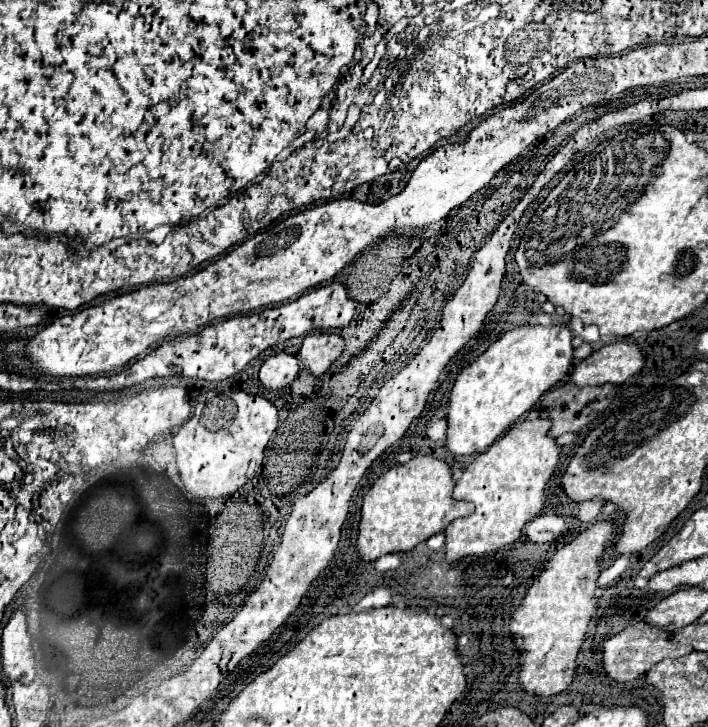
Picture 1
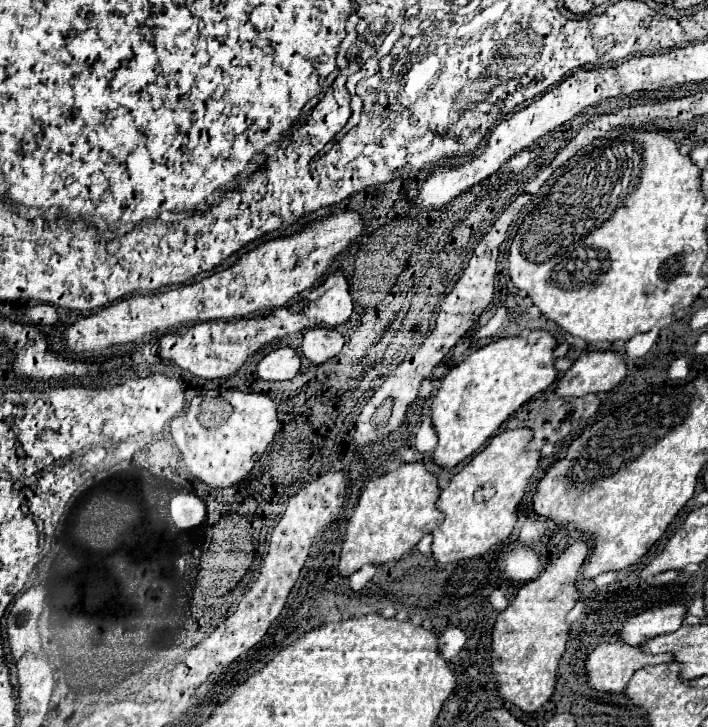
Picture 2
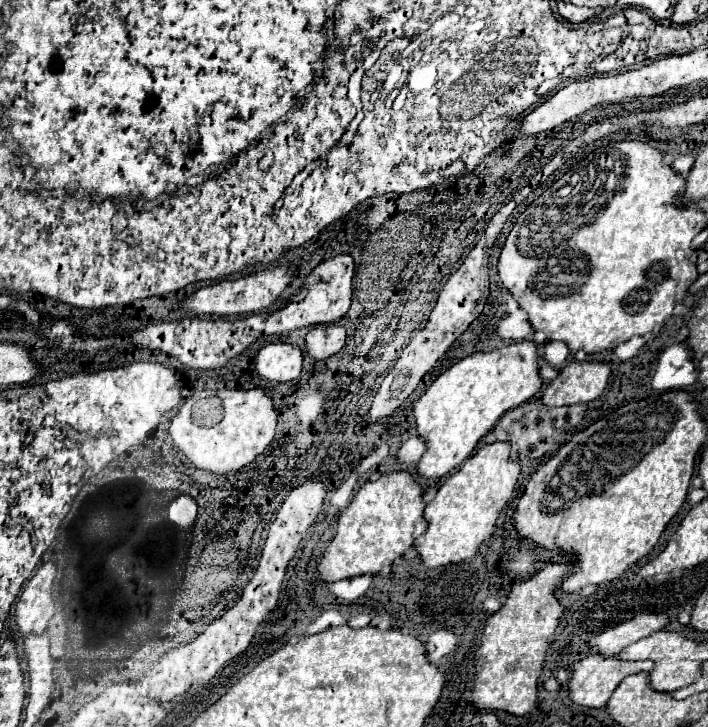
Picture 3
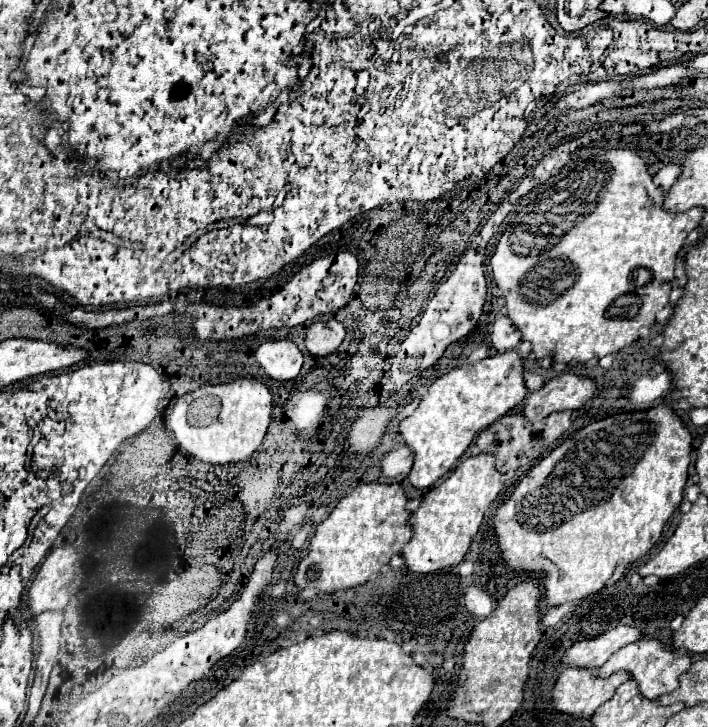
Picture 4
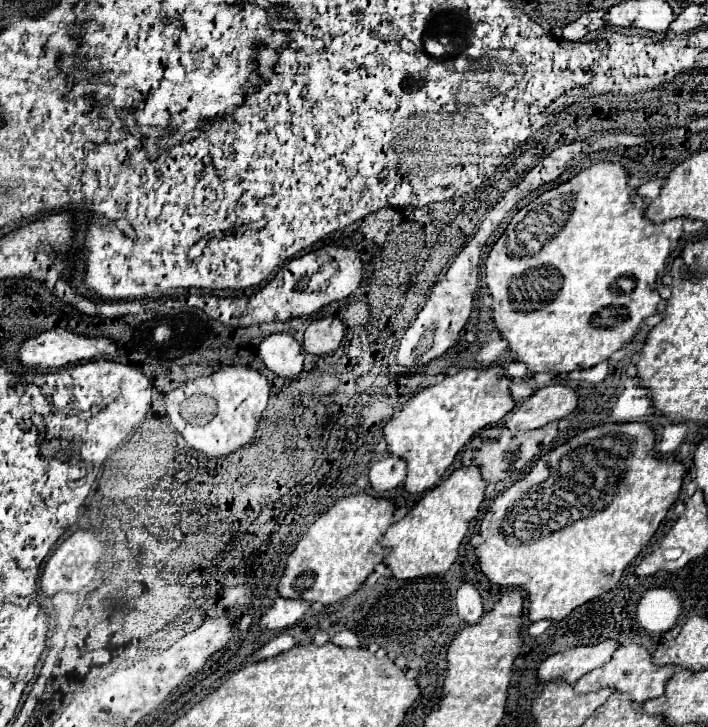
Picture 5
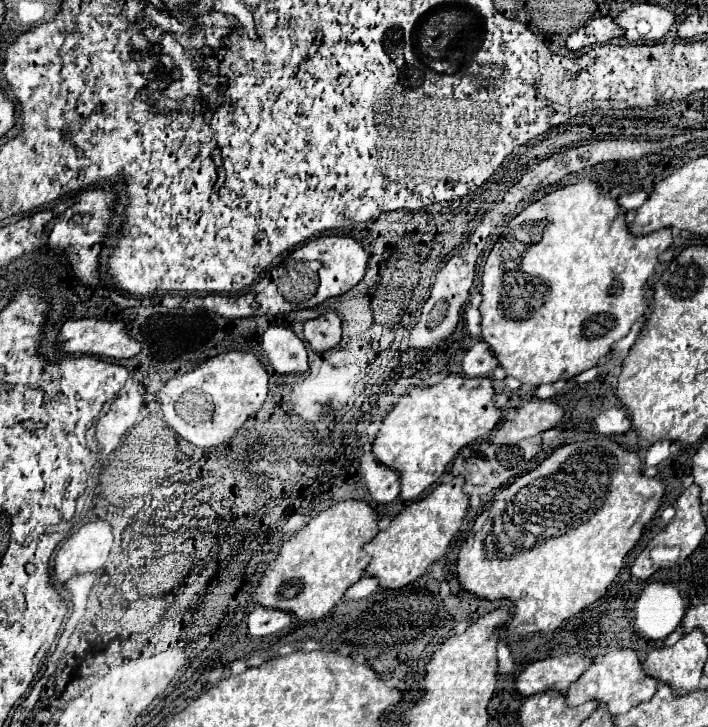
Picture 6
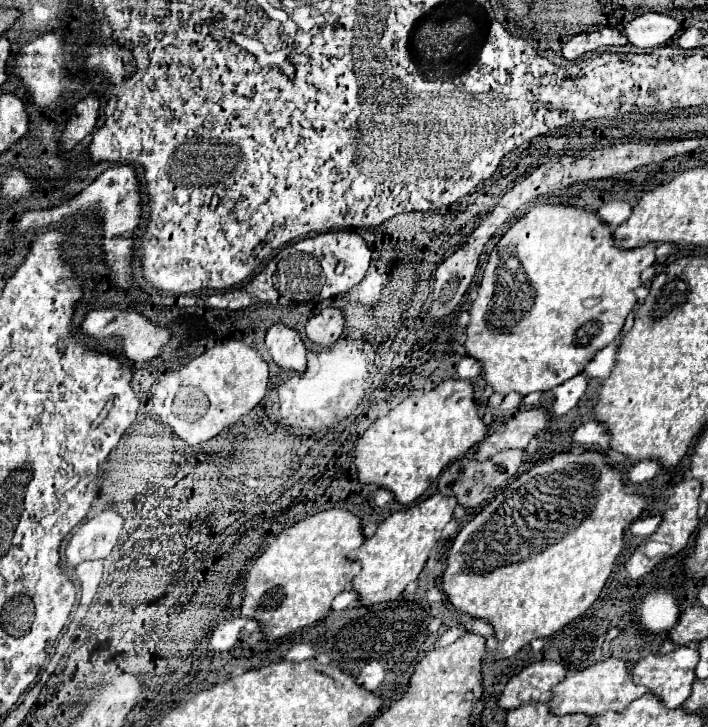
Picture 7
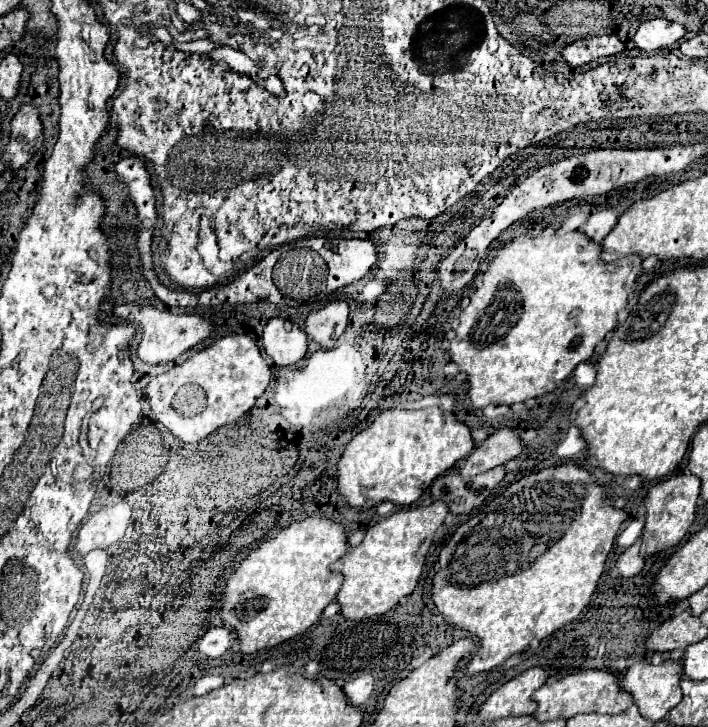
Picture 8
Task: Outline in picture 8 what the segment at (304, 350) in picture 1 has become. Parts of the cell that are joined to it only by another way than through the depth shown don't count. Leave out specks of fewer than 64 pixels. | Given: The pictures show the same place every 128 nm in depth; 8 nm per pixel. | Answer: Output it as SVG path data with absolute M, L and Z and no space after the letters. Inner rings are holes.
M342 300L326 304L322 310L308 316L304 332L310 340L318 342L322 348L332 348L342 336L348 324L348 304Z

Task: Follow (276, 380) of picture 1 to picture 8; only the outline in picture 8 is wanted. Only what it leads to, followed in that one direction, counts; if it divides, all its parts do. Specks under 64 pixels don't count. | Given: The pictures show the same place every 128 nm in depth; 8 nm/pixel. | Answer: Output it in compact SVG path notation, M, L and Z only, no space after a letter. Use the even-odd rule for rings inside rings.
M272 318L262 334L262 344L266 354L274 360L276 366L292 366L306 356L306 334L298 328L298 324Z

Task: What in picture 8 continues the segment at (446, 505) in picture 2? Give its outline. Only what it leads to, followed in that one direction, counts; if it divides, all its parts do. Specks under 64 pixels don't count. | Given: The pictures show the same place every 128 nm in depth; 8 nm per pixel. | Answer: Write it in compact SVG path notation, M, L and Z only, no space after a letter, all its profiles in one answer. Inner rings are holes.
M444 502L398 510L374 524L360 546L350 548L336 564L332 564L332 570L344 574L344 584L336 596L342 606L342 616L348 620L380 616L394 608L402 596L412 594L420 580L426 552L432 546L436 530L444 524L446 514L448 506Z

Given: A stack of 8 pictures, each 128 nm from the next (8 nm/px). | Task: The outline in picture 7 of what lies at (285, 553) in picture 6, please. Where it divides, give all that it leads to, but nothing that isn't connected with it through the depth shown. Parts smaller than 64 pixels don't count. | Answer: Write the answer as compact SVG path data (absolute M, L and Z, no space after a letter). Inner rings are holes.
M344 508L324 510L300 520L296 526L284 530L246 574L246 584L244 584L246 596L240 608L242 616L256 618L262 624L262 632L266 640L278 640L298 628L322 620L328 614L334 596L346 590L352 584L356 572L360 570L360 562L350 560L348 552L362 546L364 540L366 536L362 532L362 520Z

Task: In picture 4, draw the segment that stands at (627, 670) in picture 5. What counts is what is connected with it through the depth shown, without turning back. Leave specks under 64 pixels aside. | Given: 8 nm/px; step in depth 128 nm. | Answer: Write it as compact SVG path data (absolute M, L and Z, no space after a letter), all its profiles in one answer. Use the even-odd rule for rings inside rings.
M640 638L632 644L626 644L624 648L620 648L618 652L614 652L610 656L610 660L598 668L594 674L596 676L610 676L612 672L616 670L628 670L632 672L632 678L638 680L638 686L640 686L640 692L650 698L650 700L656 700L660 698L662 694L670 694L678 684L680 684L680 676L684 672L688 672L688 668L692 666L692 656L688 652L682 654L682 650L674 650L674 648L668 648L664 646L660 640L656 638Z

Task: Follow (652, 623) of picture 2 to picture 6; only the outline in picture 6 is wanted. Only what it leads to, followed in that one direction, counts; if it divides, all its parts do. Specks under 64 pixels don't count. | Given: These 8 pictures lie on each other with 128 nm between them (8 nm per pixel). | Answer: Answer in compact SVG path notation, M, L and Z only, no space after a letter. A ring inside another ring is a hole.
M578 654L536 660L518 676L516 690L522 696L532 696L546 690L566 692L568 686L576 682L592 662L594 658L584 658Z

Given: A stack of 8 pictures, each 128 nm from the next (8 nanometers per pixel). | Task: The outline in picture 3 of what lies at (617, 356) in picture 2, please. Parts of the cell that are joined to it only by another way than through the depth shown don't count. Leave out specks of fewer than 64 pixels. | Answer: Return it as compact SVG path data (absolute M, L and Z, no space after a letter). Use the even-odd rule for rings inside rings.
M570 362L562 368L544 392L542 402L548 406L568 406L596 400L610 382L608 362Z

